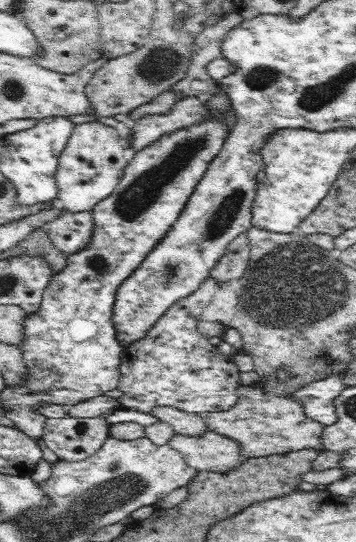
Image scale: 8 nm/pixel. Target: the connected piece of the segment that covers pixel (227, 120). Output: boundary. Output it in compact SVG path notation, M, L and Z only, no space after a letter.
M190 95L182 97L166 113L142 115L142 117L136 119L132 123L132 127L130 127L130 137L128 137L129 143L127 145L132 148L134 153L136 151L140 152L142 148L157 142L158 139L163 138L165 135L173 134L187 127L203 124L204 122L222 122L224 129L226 129L227 133L230 133L236 125L237 115L232 107L228 107L228 109L211 109L209 101L205 101L204 96Z

